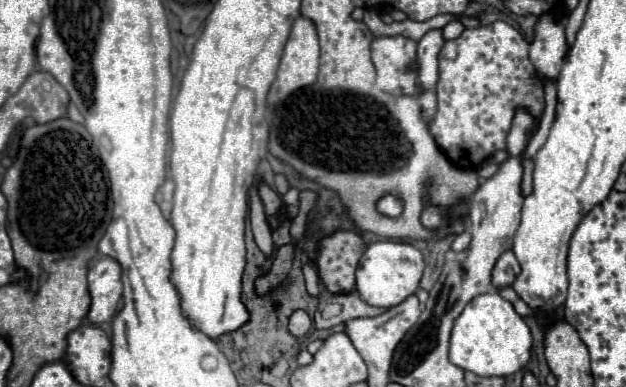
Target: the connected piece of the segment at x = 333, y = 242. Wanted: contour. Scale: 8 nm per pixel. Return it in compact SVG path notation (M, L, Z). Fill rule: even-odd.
M337 231L319 243L317 273L329 291L355 289L355 269L365 251L363 239L353 231Z

